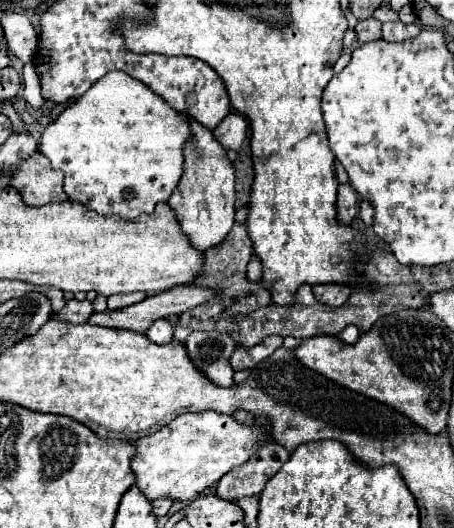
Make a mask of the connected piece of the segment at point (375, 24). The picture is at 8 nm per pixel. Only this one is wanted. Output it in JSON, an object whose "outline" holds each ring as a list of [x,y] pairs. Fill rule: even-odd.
{"outline":[[[365,18],[365,20],[361,20],[357,24],[355,32],[357,32],[357,42],[359,44],[367,44],[367,42],[379,40],[381,38],[381,22],[375,20],[375,18]]]}

